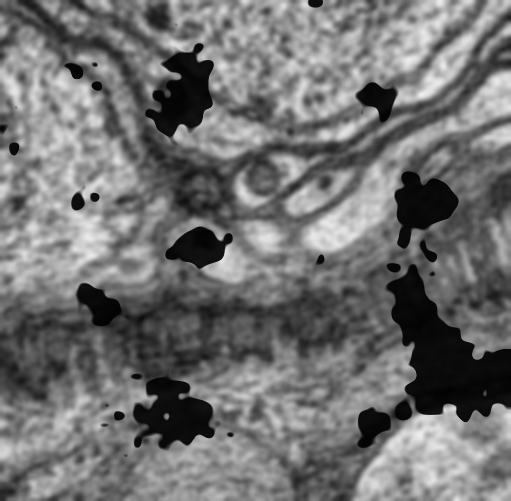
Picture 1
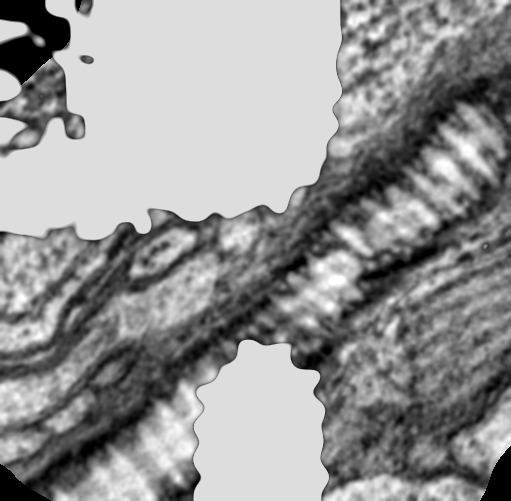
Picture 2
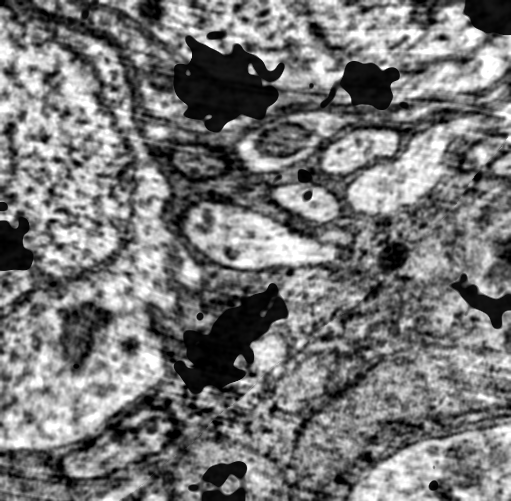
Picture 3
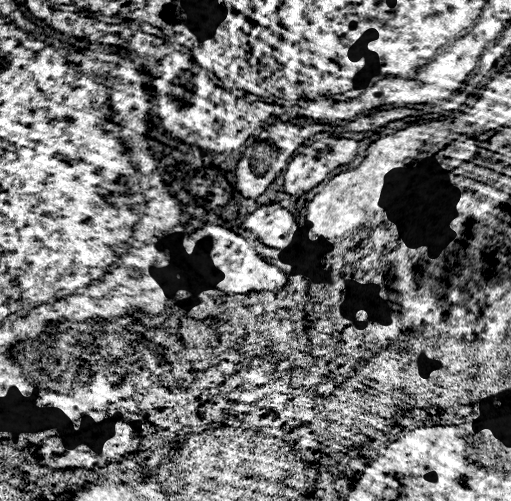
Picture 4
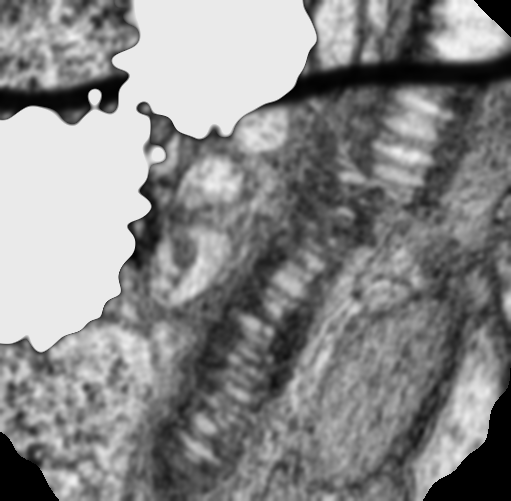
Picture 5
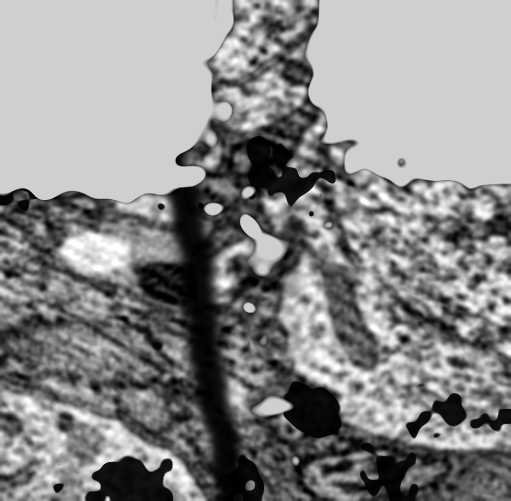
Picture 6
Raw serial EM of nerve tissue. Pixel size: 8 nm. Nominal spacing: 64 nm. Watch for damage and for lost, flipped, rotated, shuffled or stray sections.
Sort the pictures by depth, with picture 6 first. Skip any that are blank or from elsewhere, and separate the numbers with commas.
6, 3, 4, 1, 5, 2

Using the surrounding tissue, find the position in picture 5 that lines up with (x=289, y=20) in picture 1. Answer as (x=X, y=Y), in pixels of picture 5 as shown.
(x=70, y=80)

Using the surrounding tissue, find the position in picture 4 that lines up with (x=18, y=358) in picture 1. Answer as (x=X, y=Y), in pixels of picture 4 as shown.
(x=41, y=354)

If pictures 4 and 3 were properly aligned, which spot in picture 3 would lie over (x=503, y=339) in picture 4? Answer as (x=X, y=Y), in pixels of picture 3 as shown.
(x=509, y=351)

